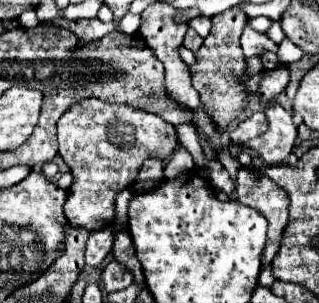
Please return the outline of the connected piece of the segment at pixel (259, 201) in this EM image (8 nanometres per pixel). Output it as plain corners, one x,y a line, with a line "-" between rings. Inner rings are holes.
240,168
236,172
236,200
260,210
268,218
268,240
262,256
262,264
266,266
276,256
288,224
288,194
274,184
264,170

